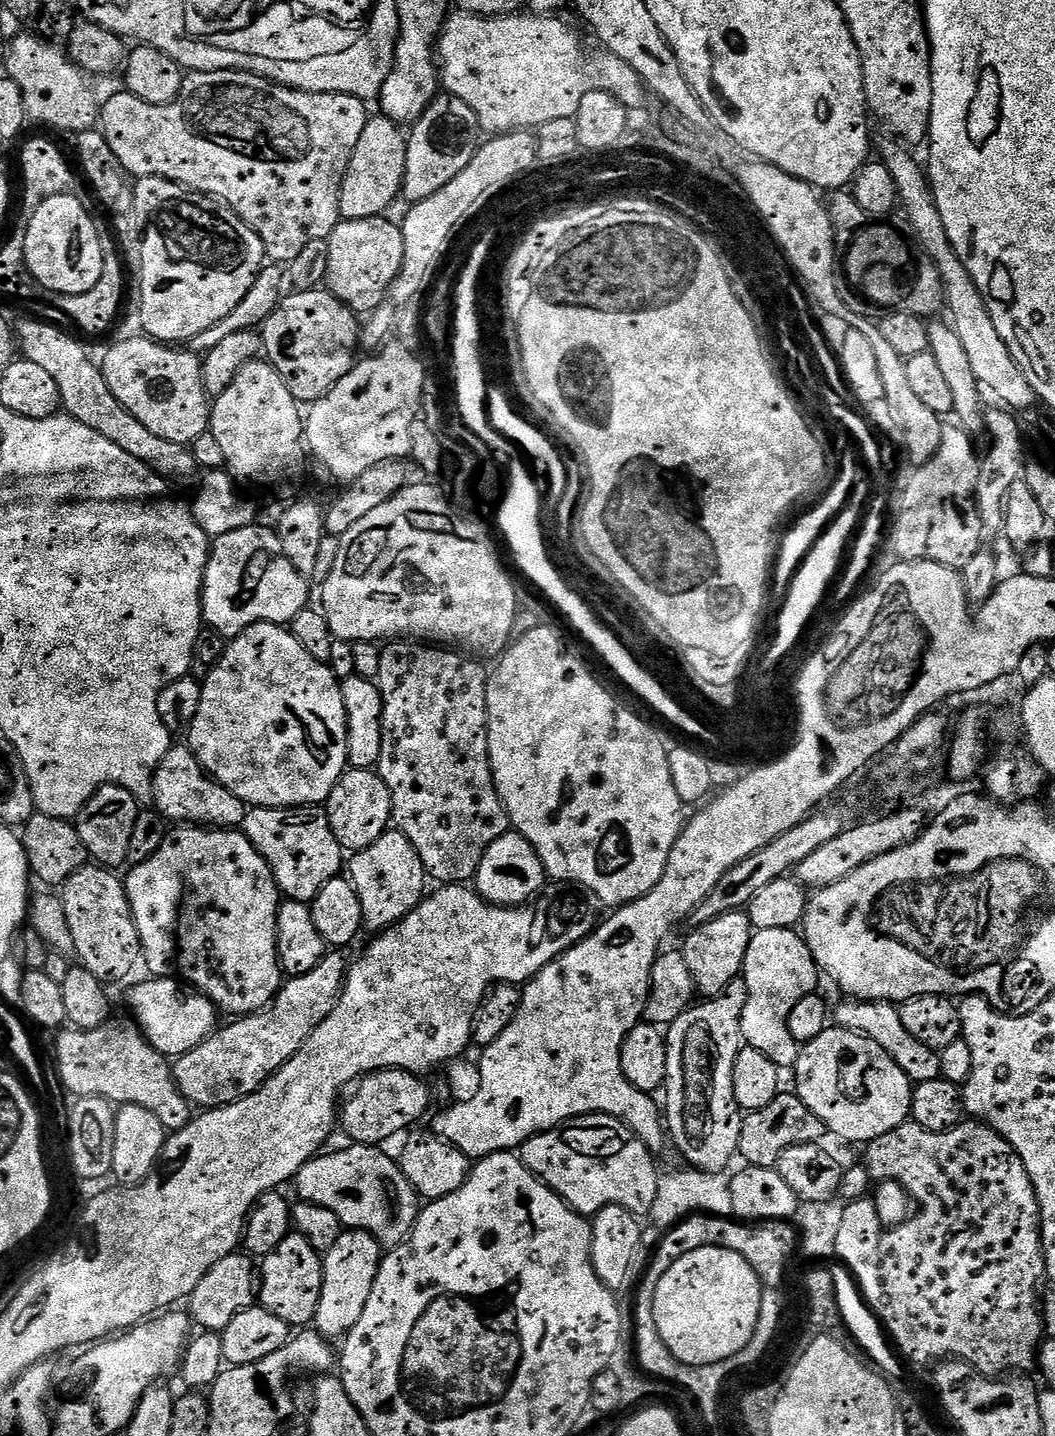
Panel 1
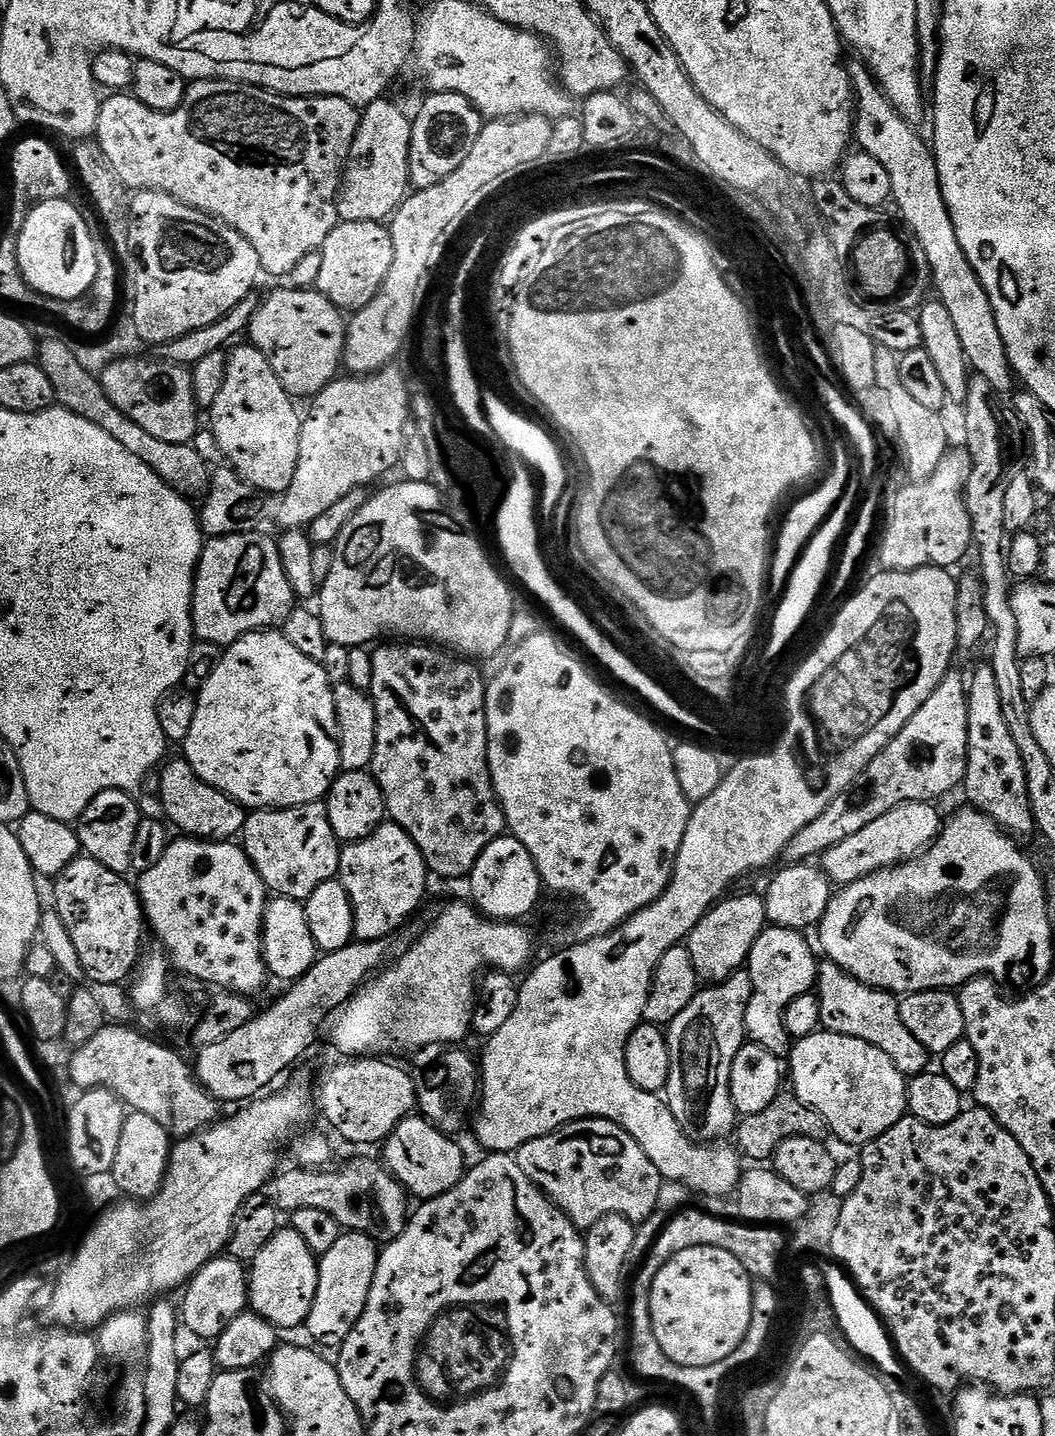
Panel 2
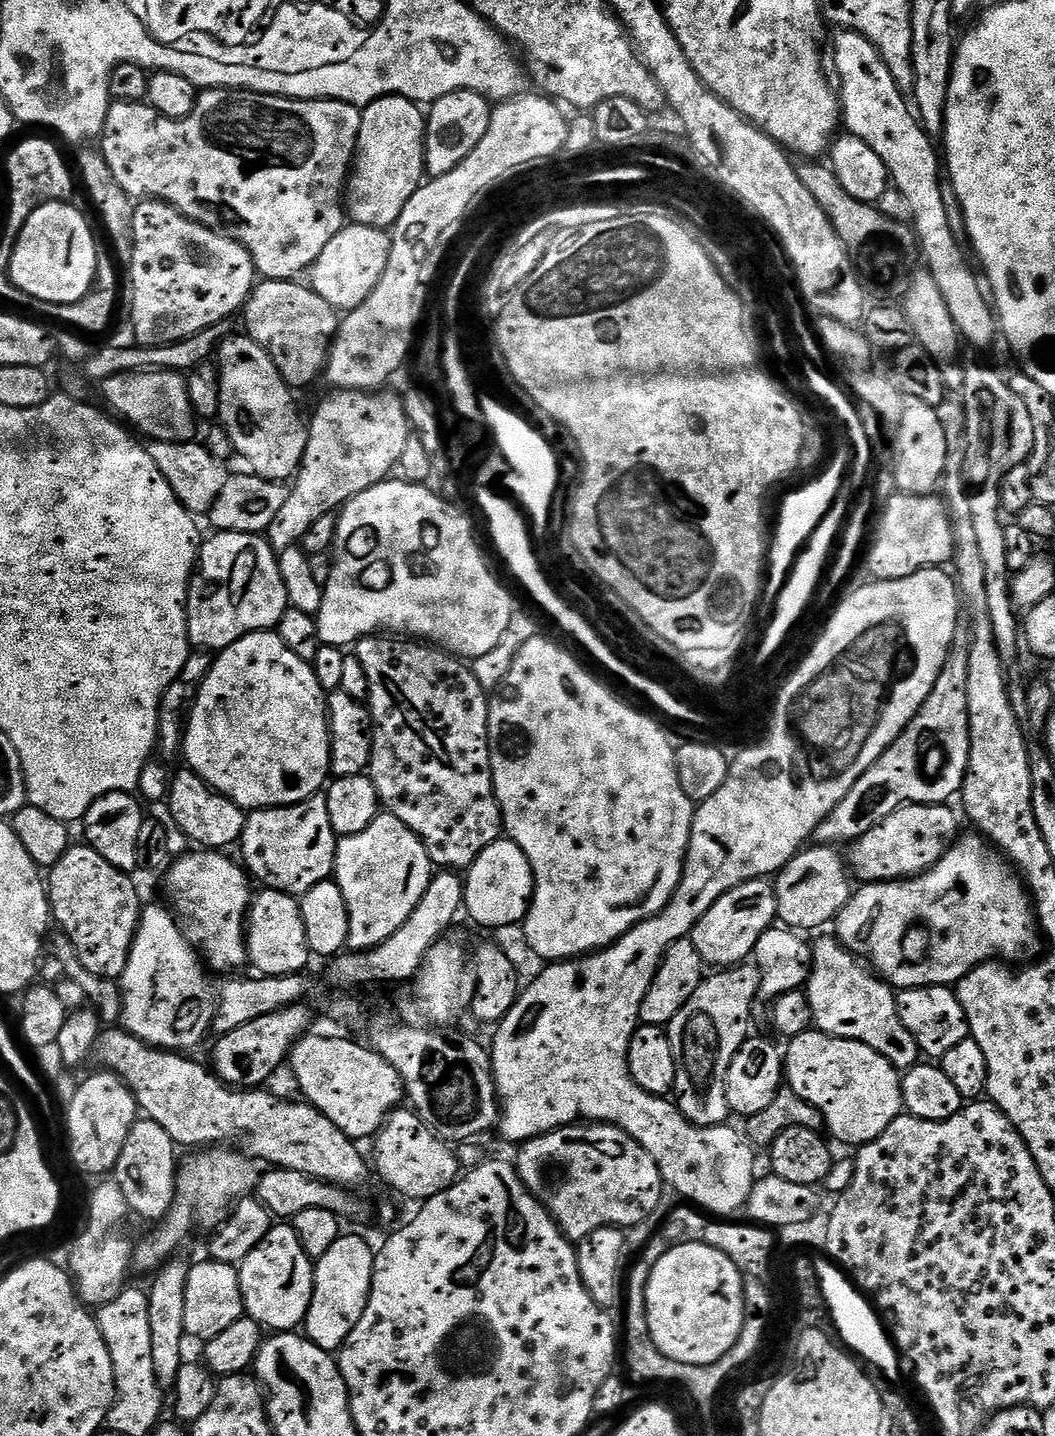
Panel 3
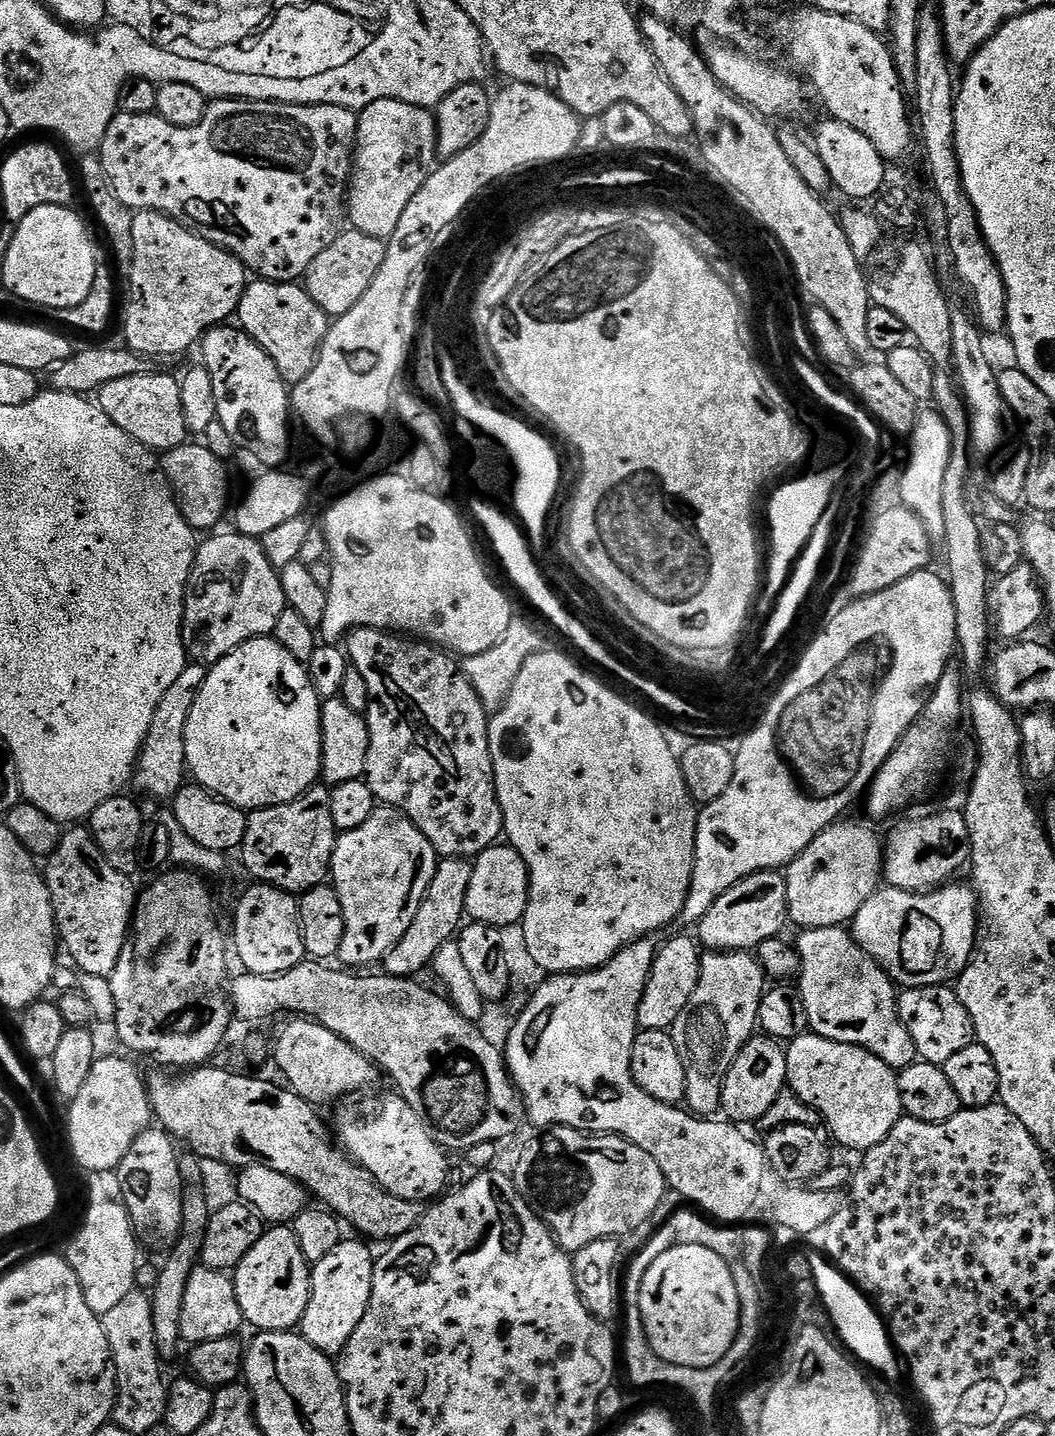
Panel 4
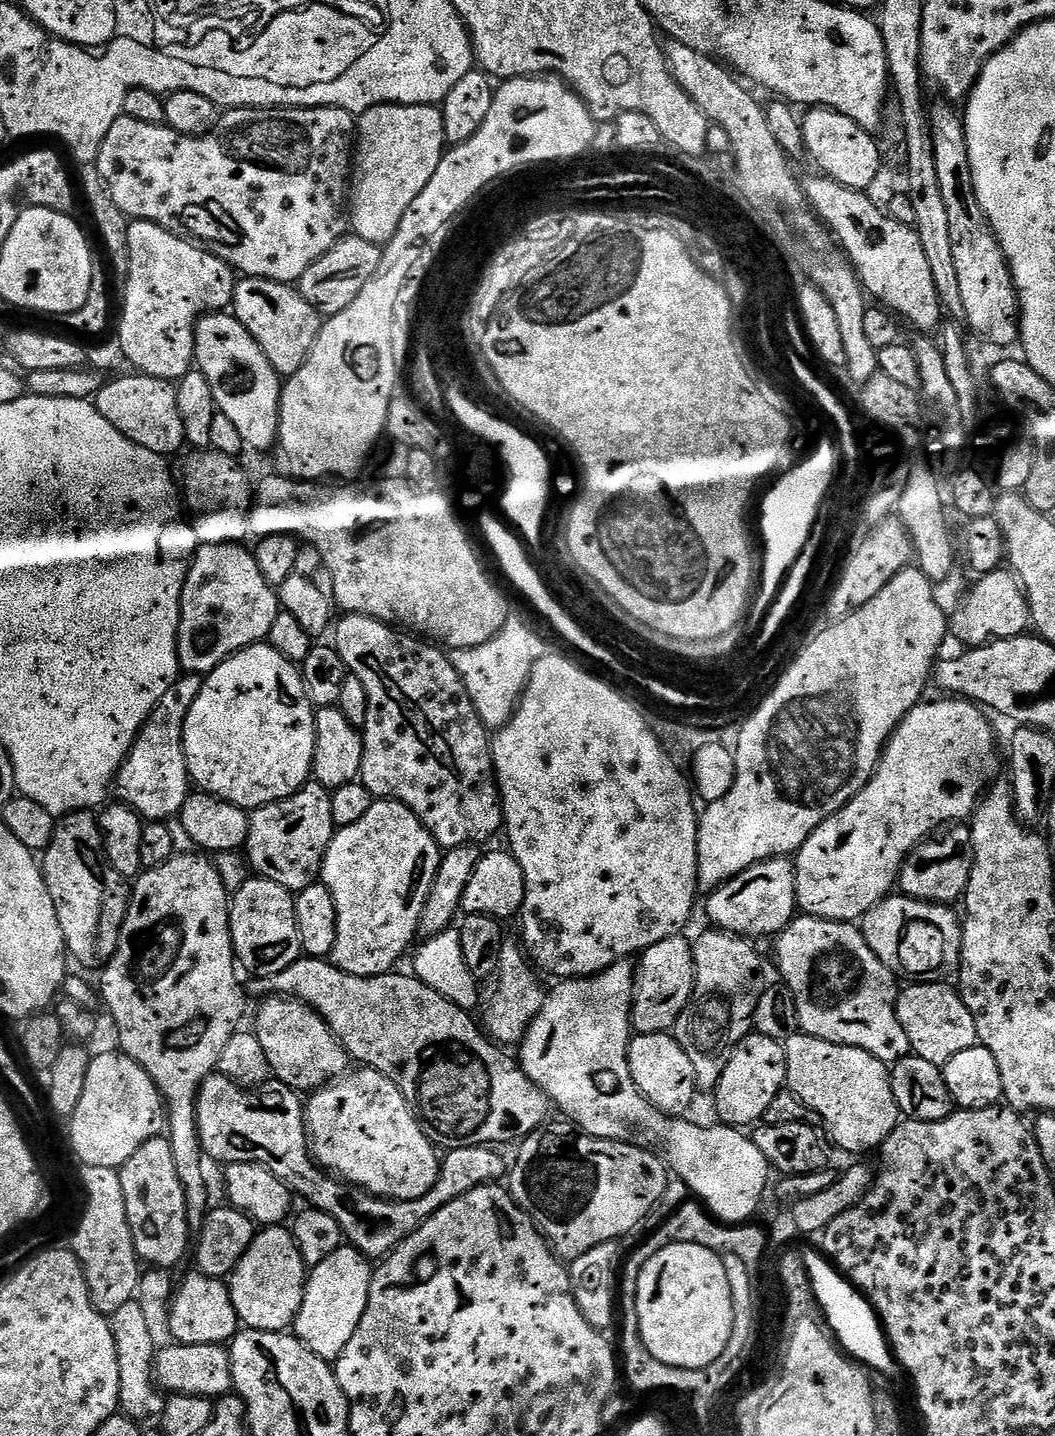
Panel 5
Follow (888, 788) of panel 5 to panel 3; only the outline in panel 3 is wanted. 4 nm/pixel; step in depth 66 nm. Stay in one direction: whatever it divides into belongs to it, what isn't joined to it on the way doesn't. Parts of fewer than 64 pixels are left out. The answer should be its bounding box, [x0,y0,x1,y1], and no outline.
[775,846,854,930]

